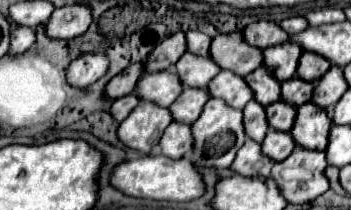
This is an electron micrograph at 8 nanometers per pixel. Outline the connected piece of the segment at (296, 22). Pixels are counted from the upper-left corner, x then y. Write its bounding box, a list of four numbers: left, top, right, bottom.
[279,16,307,34]

